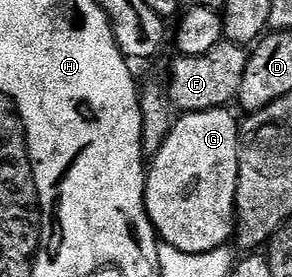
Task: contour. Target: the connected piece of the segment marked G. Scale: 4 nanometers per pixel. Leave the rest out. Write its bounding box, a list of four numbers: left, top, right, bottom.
[147,109,239,254]

